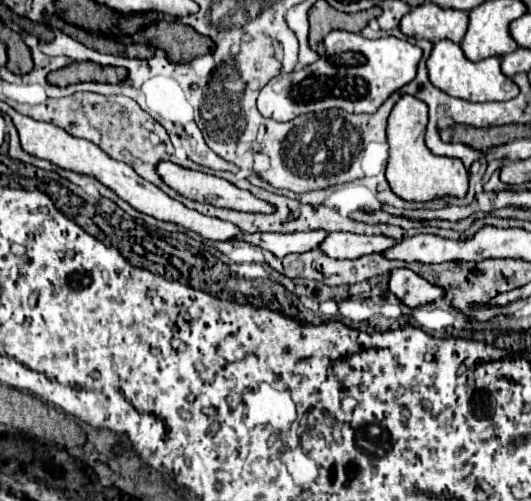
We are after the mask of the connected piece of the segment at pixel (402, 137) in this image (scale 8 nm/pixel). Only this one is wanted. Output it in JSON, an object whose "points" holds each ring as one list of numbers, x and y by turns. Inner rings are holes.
{"points":[[401,96,393,106,389,124,387,124,387,144,389,144,389,162,387,162,387,182,391,190,407,202,429,202,443,196,463,198,467,194,469,172,461,160,447,156,435,156,425,146,425,126,429,118,429,108,415,96]]}

